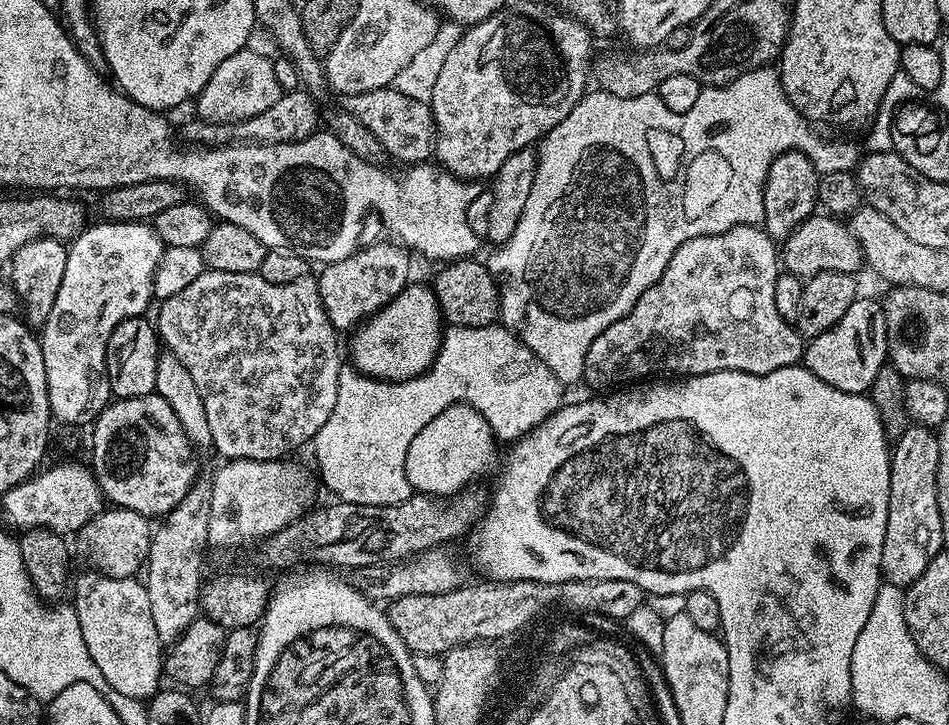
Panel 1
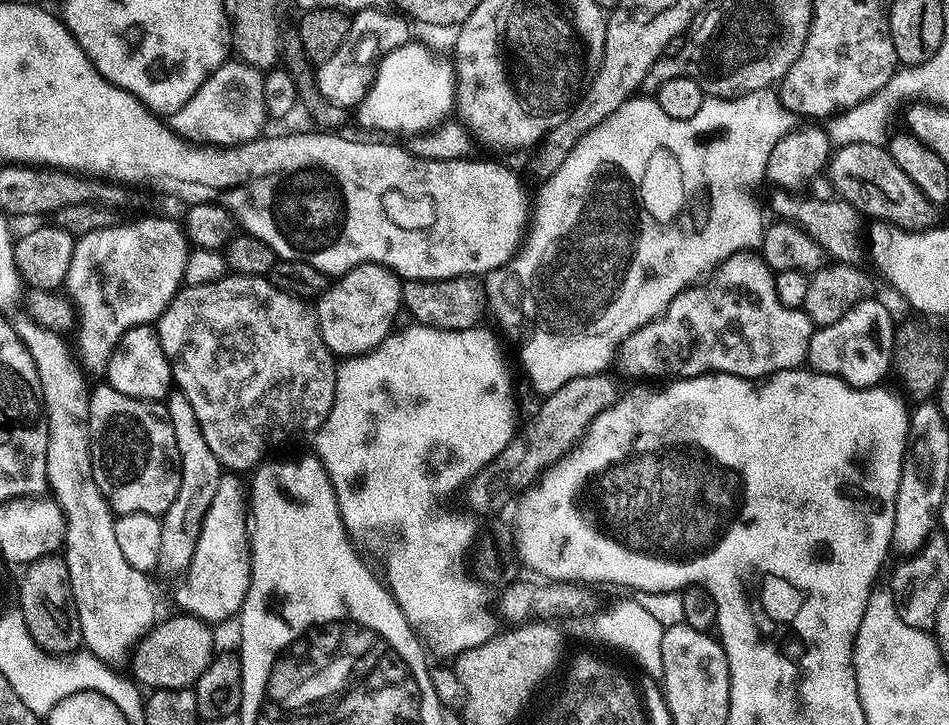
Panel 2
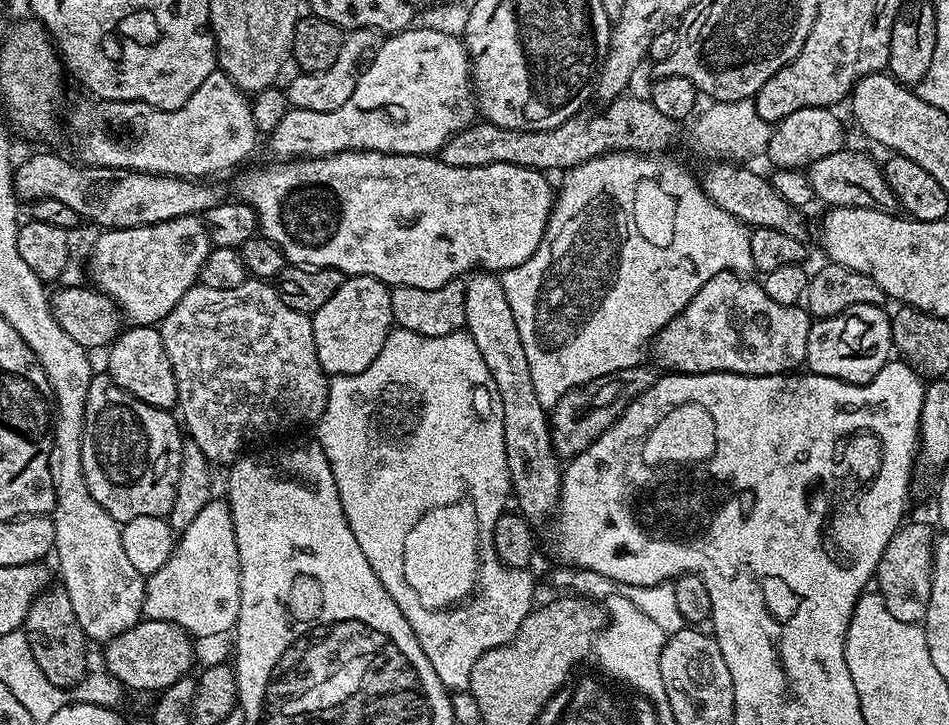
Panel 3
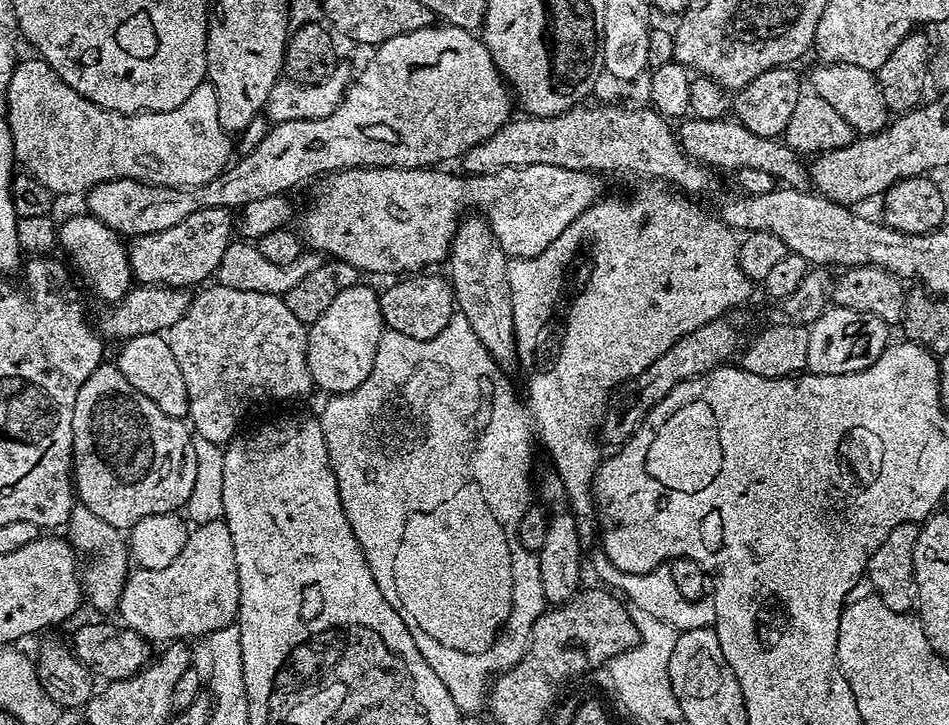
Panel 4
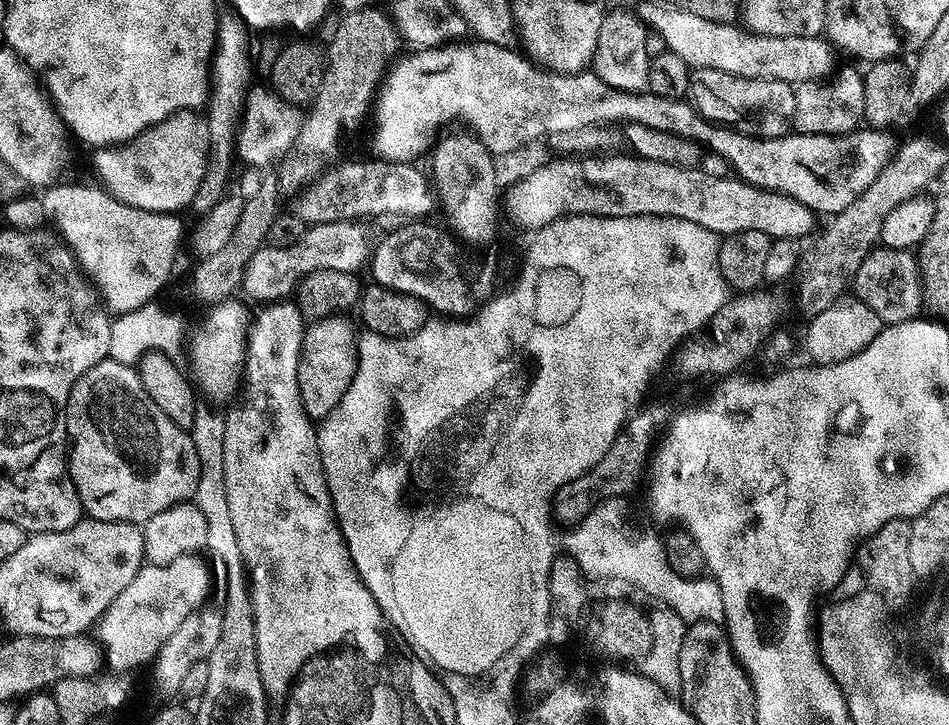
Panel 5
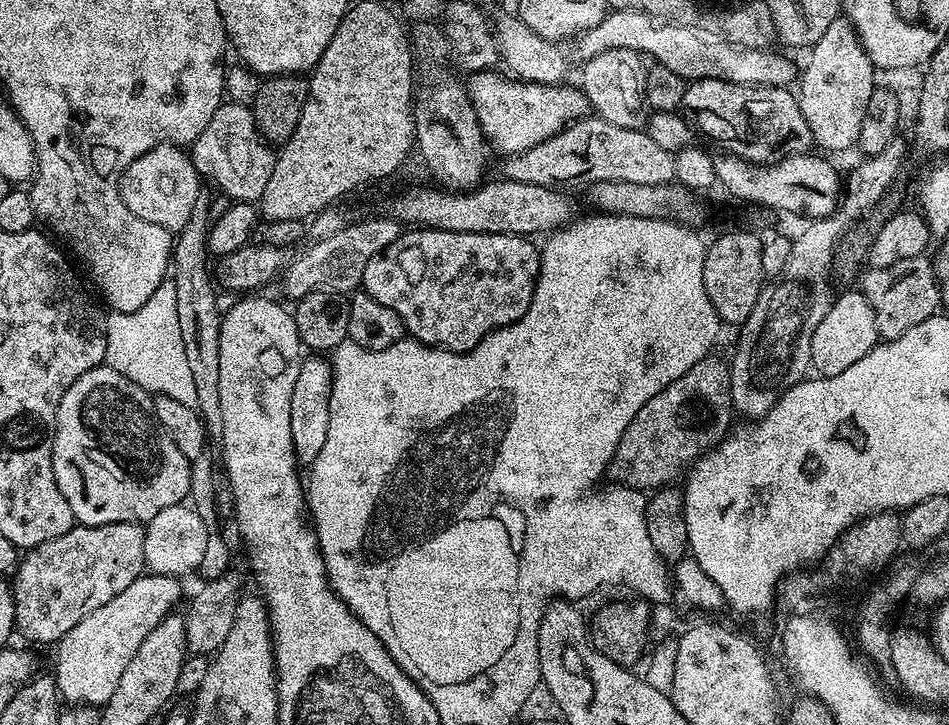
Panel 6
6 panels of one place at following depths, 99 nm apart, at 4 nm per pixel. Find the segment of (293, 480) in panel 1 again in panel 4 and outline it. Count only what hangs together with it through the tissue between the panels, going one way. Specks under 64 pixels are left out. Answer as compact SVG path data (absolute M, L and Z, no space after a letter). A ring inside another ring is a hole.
M223 519L208 520L205 524L193 527L186 538L186 546L182 546L182 554L170 562L162 570L150 570L137 567L124 584L118 616L121 616L123 627L132 628L137 634L144 636L149 642L180 642L184 636L207 637L209 632L233 623L240 610L240 587L238 586L238 570L234 542L230 538L230 530Z

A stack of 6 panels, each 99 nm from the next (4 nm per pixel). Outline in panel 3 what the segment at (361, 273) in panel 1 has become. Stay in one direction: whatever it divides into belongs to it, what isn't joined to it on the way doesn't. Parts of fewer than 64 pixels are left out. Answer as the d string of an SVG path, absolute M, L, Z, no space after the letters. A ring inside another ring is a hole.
M349 276L334 290L334 294L319 308L311 313L312 325L314 326L314 346L318 350L318 360L322 370L329 377L353 376L362 374L370 362L374 362L386 342L388 333L394 328L392 318L392 294L389 285L384 284L373 276Z

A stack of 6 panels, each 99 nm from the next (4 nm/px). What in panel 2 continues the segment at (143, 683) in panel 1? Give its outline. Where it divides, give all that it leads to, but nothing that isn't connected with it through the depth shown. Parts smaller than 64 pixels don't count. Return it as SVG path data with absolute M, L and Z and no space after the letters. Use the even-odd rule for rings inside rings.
M16 310L10 316L12 328L26 346L30 358L34 358L38 370L38 382L44 395L44 421L48 423L48 445L46 446L46 474L48 488L54 493L54 499L64 511L64 543L62 557L69 570L72 602L76 604L77 617L80 619L82 644L105 664L119 665L119 660L126 661L130 653L141 640L152 631L157 623L156 592L152 589L149 573L134 570L126 562L126 554L118 546L116 521L111 506L106 502L98 482L92 477L92 439L88 429L88 397L90 390L86 386L85 373L78 365L77 359L63 339L61 333L43 328L33 322L22 310Z

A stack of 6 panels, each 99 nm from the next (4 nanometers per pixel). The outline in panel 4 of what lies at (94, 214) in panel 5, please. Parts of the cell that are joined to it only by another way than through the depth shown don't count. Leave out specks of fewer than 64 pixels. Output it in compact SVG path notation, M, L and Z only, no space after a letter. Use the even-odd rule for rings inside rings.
M87 214L70 217L65 224L59 225L58 244L61 249L64 247L66 251L72 252L70 264L73 269L80 268L79 279L84 279L107 302L122 299L128 289L133 287L129 249L120 233L107 228L101 220L95 220Z

